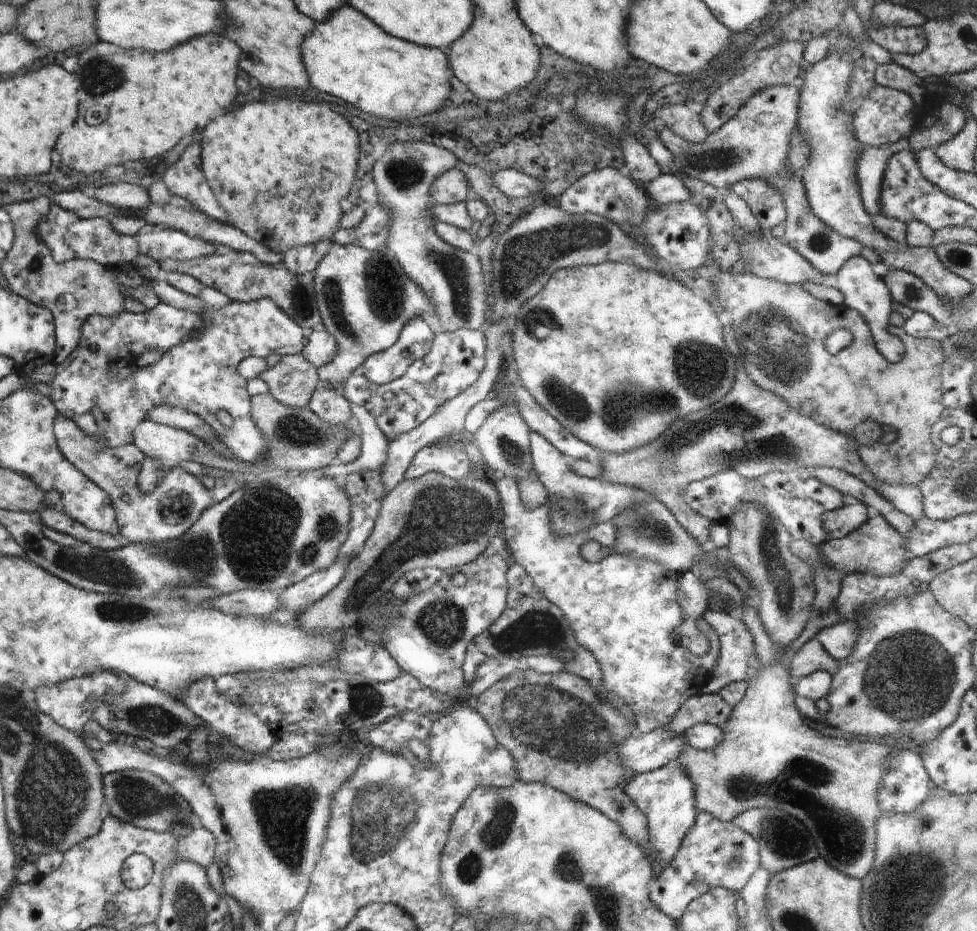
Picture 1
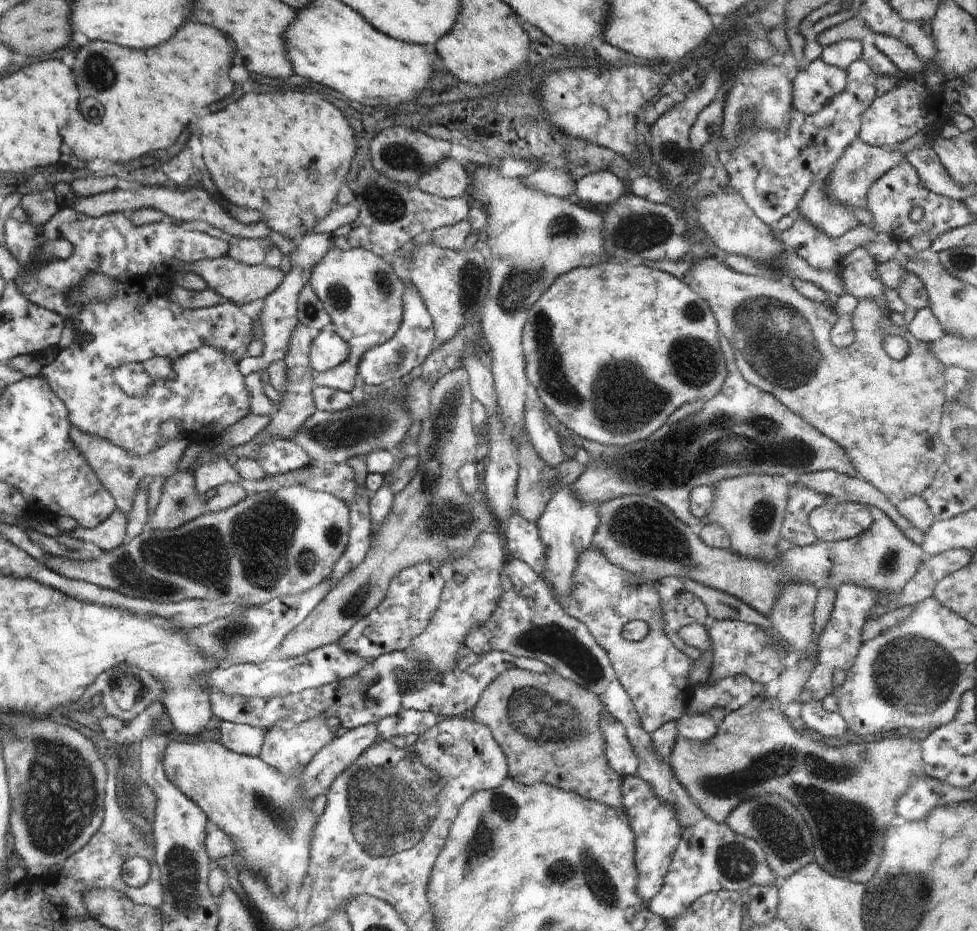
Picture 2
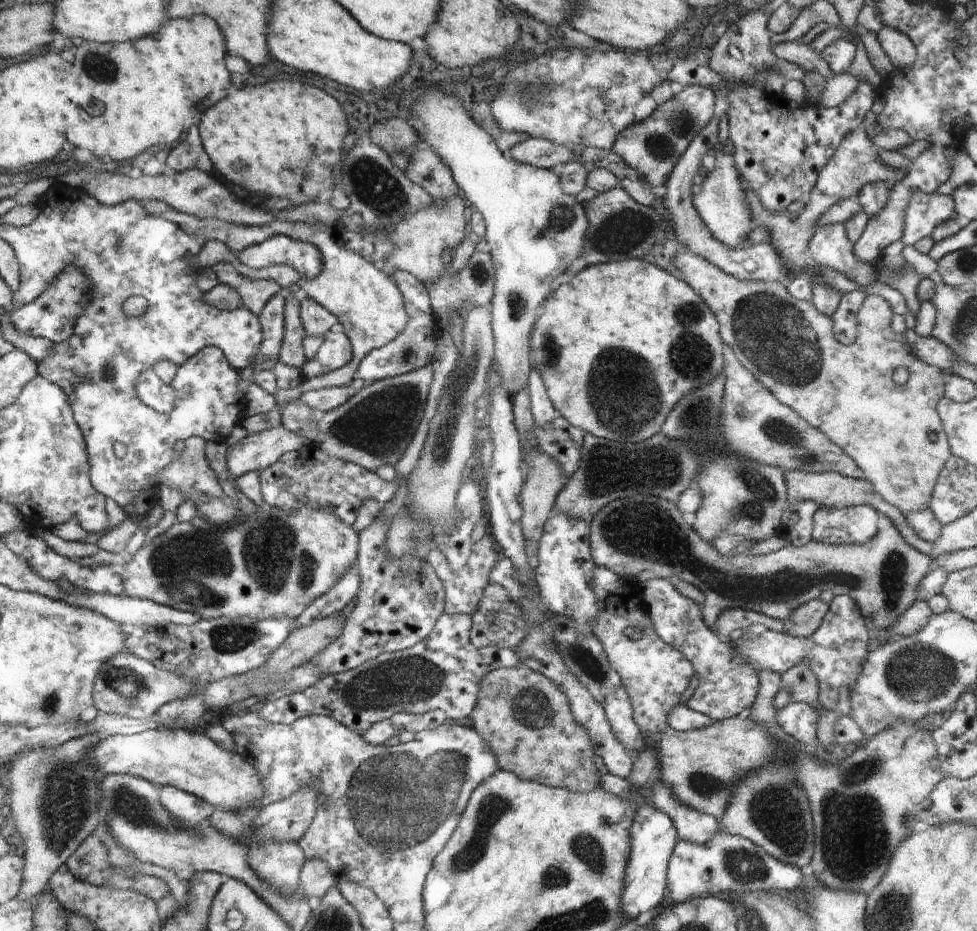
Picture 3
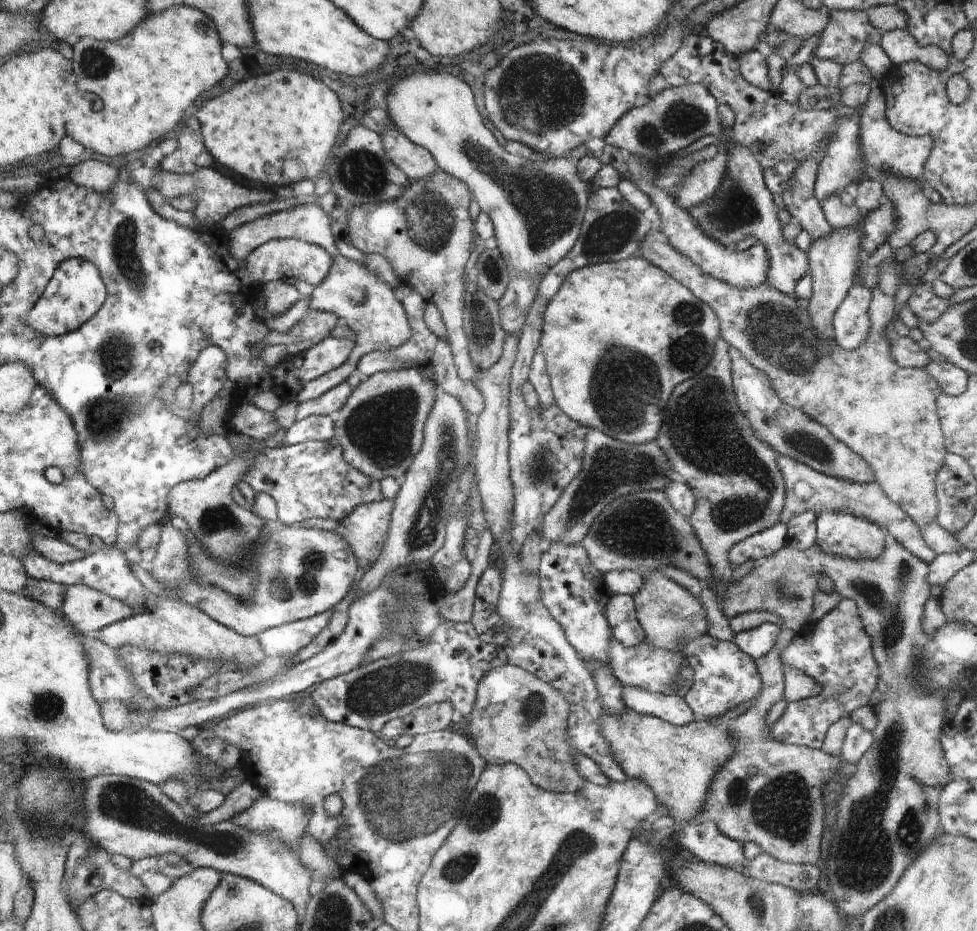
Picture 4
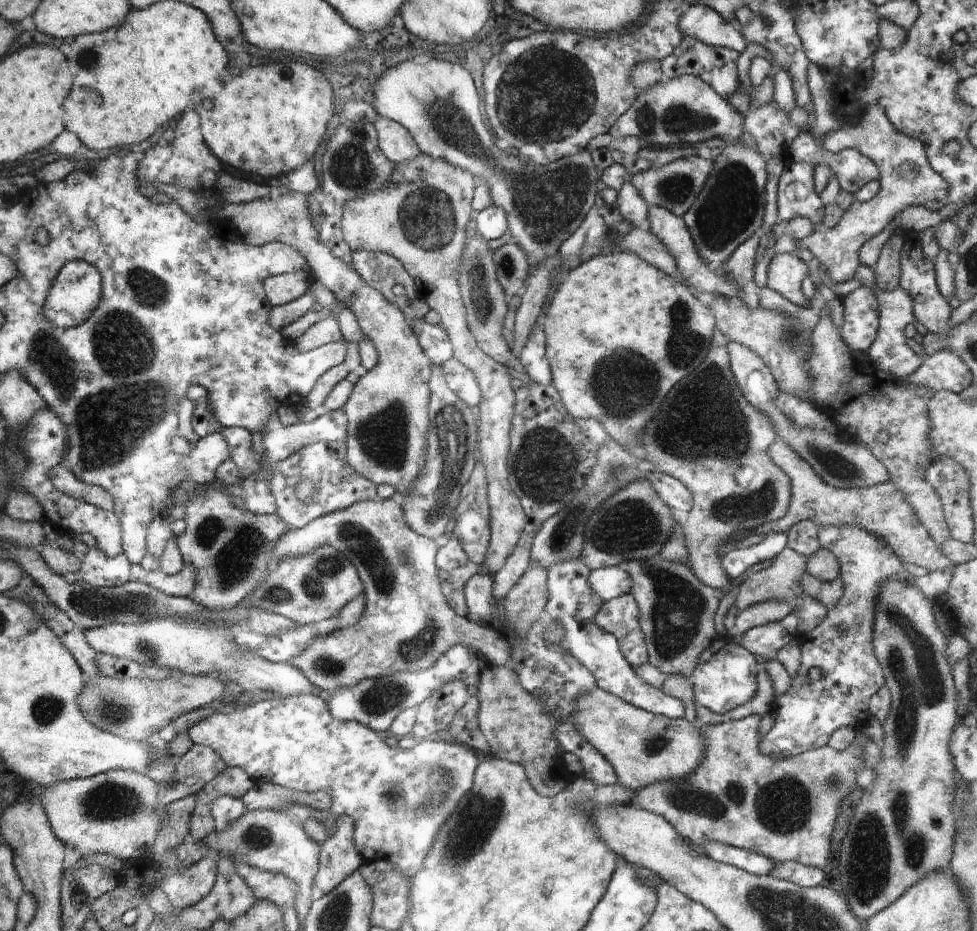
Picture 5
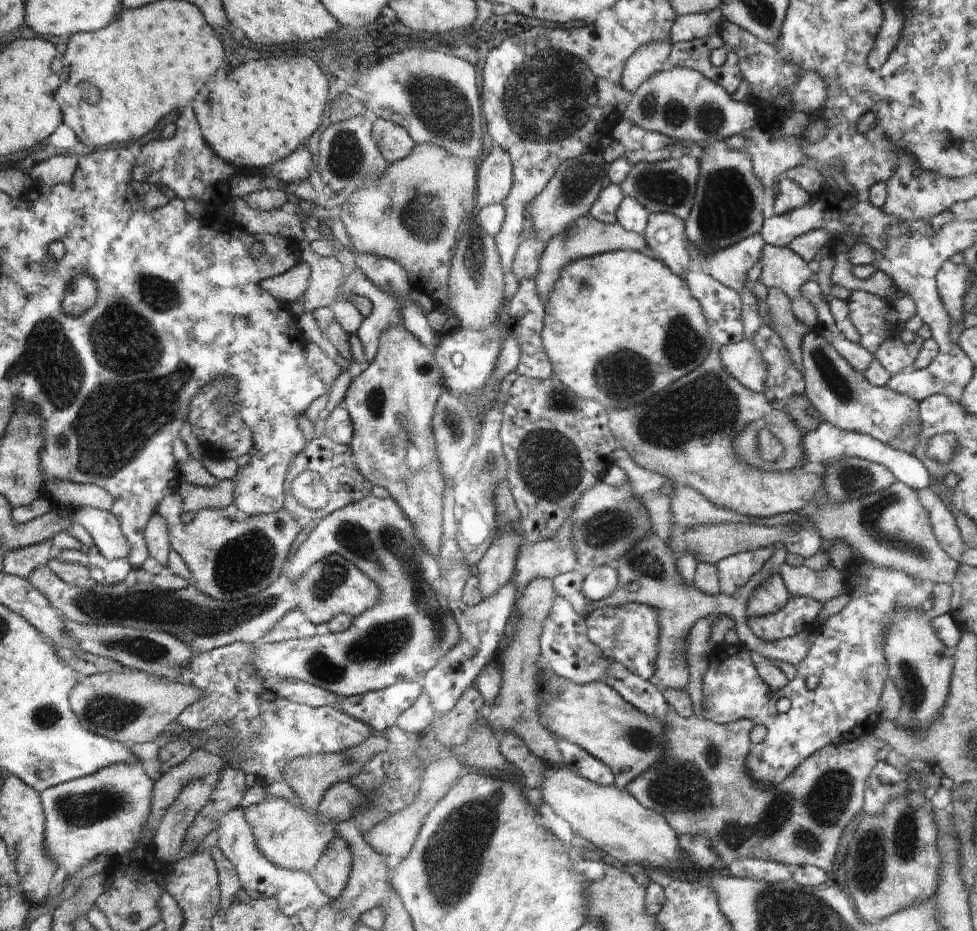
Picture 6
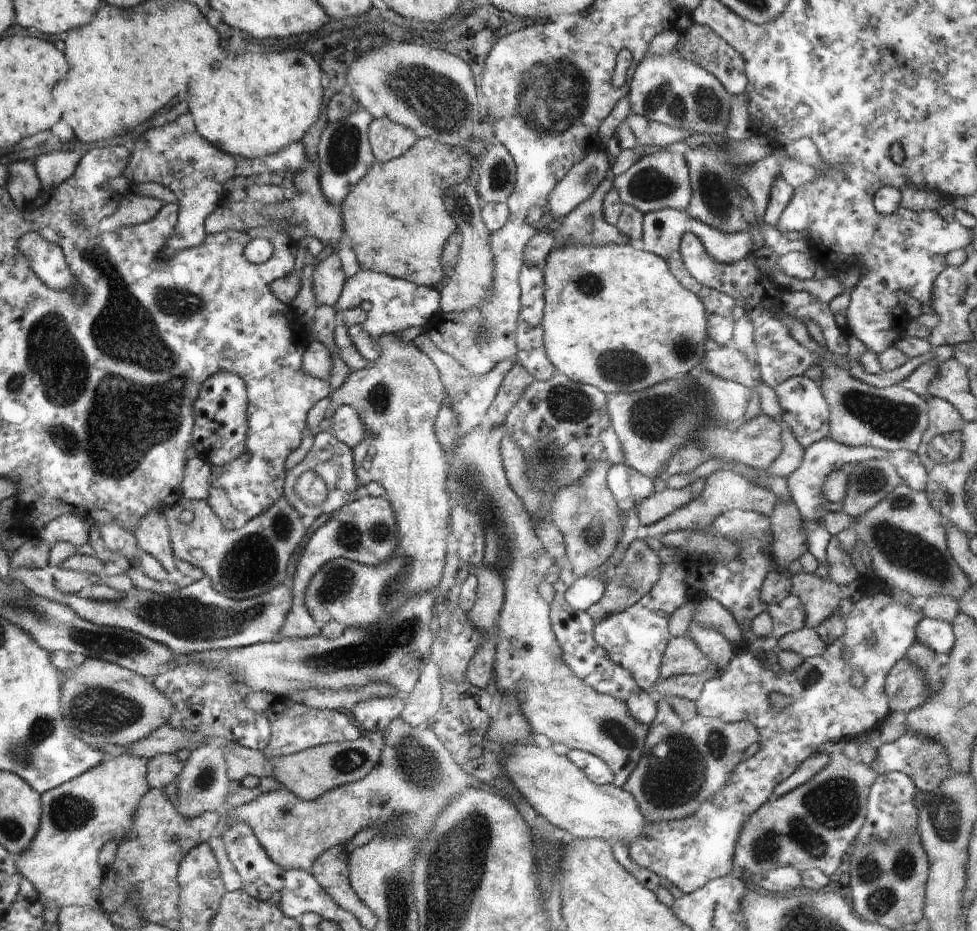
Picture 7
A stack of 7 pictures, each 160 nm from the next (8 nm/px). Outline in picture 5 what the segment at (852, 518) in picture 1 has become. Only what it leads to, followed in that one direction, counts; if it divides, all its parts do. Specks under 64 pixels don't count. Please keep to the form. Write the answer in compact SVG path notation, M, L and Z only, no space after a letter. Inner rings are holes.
M852 525L851 527L825 526L819 527L819 545L832 551L840 564L839 577L843 582L843 595L840 600L827 609L827 615L819 624L816 632L811 634L808 644L801 648L802 661L792 686L775 698L771 712L774 722L772 728L761 737L759 750L765 755L774 757L791 757L803 752L817 749L828 744L830 736L841 726L859 728L870 717L869 700L885 685L885 676L873 649L873 628L875 599L881 591L884 581L897 577L901 581L912 583L931 602L937 603L941 594L947 592L952 570L956 564L945 571L927 571L921 577L911 577L903 567L903 562L888 546L883 537L869 533L866 529ZM810 668L821 670L820 680L812 681L808 677Z

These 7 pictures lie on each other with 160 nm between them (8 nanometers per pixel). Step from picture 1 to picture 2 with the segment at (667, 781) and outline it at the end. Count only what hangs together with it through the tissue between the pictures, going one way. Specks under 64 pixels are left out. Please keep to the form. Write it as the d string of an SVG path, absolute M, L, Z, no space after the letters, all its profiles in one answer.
M636 775L621 780L622 804L629 818L635 836L635 867L638 873L636 893L647 903L662 888L668 867L681 839L684 828L673 805L662 802L651 789L650 784Z

